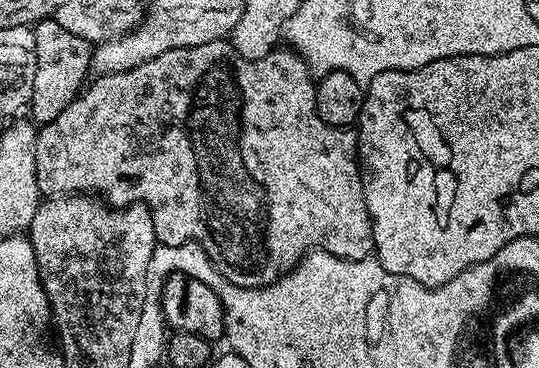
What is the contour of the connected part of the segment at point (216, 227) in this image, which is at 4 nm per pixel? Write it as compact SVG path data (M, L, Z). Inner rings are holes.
M230 40L210 41L197 47L165 51L165 55L157 55L157 59L141 63L141 67L120 73L105 73L96 76L94 80L73 103L69 103L69 107L65 107L65 111L61 111L61 115L57 115L57 119L38 126L35 135L35 174L40 194L75 195L80 191L90 191L105 199L106 204L112 207L142 203L151 213L158 244L175 245L195 241L211 257L216 271L231 285L242 289L263 289L271 285L280 277L286 277L302 257L318 249L332 253L334 257L346 257L348 261L360 261L374 254L373 223L363 194L365 178L359 163L358 132L351 127L335 129L327 125L321 115L317 115L313 74L303 58L290 48L276 47L261 59L245 59ZM283 200L287 200L287 210L271 209L267 213L263 206L266 201Z

